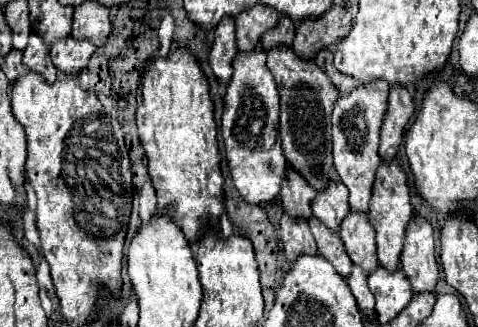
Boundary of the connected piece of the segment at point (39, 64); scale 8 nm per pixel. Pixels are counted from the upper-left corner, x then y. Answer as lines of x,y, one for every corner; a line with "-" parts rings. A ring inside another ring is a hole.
33,32
29,36
29,44
25,48
23,64
33,72
43,74
49,84
57,80
57,68
53,68
51,56
49,56
49,46
45,44
45,40
41,40
41,36
37,36
37,32

